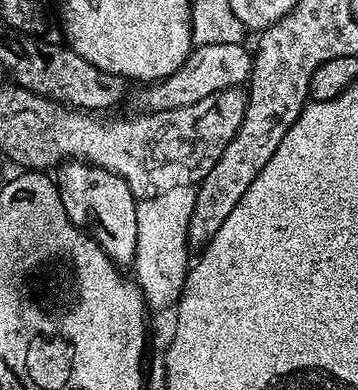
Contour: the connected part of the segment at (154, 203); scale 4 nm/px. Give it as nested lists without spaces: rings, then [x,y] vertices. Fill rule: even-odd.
[[[192,185],[173,187],[172,191],[142,198],[137,205],[137,251],[133,262],[135,281],[150,310],[172,310],[179,302],[190,268],[188,243],[190,216],[196,202]]]

